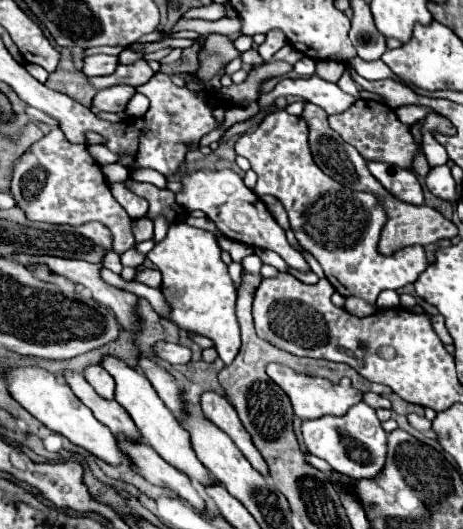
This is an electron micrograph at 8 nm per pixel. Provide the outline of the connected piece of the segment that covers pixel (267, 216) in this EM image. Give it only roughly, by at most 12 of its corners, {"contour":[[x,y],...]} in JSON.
{"contour":[[231,171],[183,177],[177,203],[309,273],[265,203]]}

